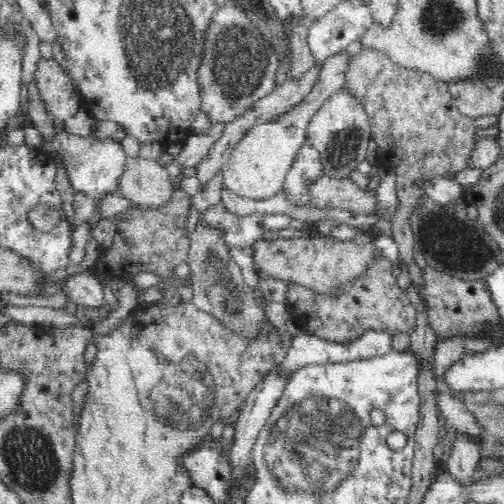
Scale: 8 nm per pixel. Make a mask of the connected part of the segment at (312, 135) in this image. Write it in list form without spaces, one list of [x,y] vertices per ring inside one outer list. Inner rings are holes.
[[[342,87],[325,100],[316,115],[310,119],[306,126],[305,142],[318,151],[322,165],[321,174],[345,179],[358,164],[366,160],[366,148],[371,138],[371,128],[365,109],[348,89]]]

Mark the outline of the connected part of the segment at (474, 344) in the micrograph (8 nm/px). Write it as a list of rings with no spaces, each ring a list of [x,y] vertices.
[[[453,339],[452,341],[438,342],[436,353],[431,362],[434,365],[436,379],[440,380],[444,368],[448,367],[451,364],[450,362],[454,362],[456,358],[459,358],[460,354],[474,354],[486,351],[489,347],[492,347],[491,342],[472,341],[472,339],[468,341]]]

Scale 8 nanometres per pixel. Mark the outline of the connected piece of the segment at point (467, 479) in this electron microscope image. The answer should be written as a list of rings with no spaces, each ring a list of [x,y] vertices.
[[[456,432],[450,453],[445,455],[446,470],[462,487],[469,487],[478,482],[480,476],[476,472],[478,460],[481,458],[481,445],[473,444],[464,433]]]

